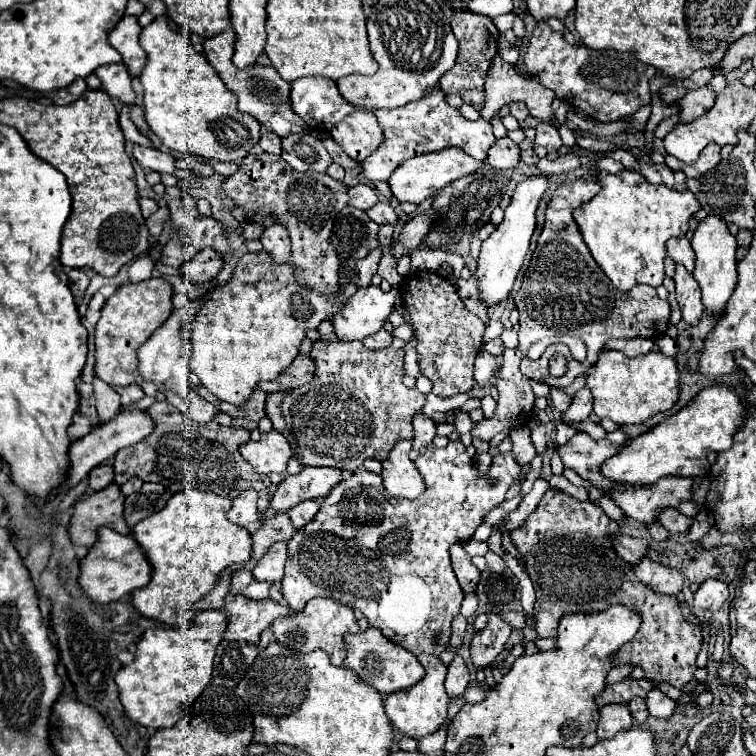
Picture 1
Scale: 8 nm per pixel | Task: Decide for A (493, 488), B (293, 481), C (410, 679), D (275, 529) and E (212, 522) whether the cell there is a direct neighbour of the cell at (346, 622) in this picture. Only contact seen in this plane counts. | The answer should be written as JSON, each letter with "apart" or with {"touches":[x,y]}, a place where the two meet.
{"A":{"touches":[327,598]},"B":"apart","C":{"touches":[345,645]},"D":"apart","E":"apart"}

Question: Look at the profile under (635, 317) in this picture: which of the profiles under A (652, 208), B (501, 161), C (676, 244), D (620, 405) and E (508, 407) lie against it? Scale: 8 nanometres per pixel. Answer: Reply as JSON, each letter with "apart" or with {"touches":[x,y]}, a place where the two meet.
{"A":{"touches":[591,253]},"B":"apart","C":"apart","D":{"touches":[596,360]},"E":{"touches":[519,364]}}

